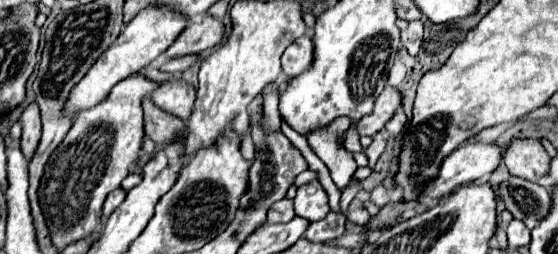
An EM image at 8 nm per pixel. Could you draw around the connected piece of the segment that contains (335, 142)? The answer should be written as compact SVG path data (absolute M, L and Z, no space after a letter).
M336 119L336 123L332 123L332 127L328 127L328 131L320 131L320 135L308 137L310 149L330 169L330 177L340 190L350 183L354 171L358 169L352 153L348 153L342 147L344 133L348 131L348 127L350 127L350 119Z

